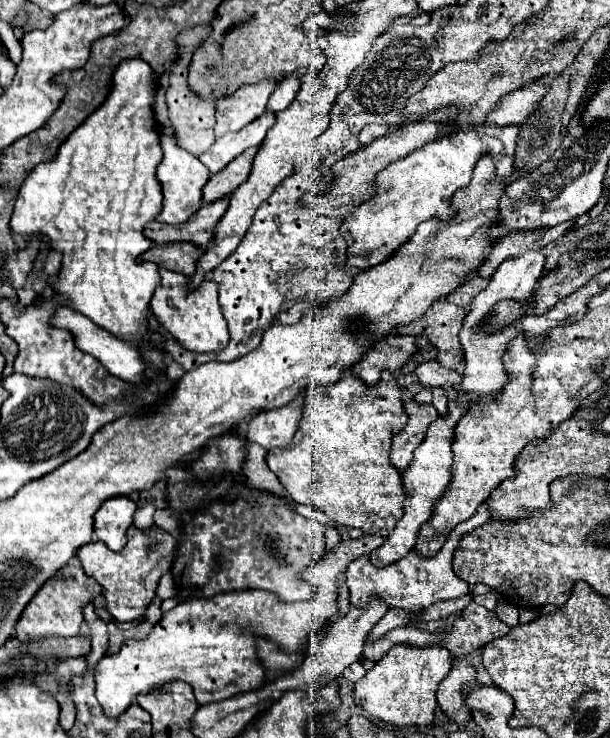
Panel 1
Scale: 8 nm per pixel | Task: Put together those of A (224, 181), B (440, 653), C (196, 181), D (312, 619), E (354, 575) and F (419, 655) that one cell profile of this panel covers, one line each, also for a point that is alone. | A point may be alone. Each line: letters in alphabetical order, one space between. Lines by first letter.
A
B F
C
D
E

